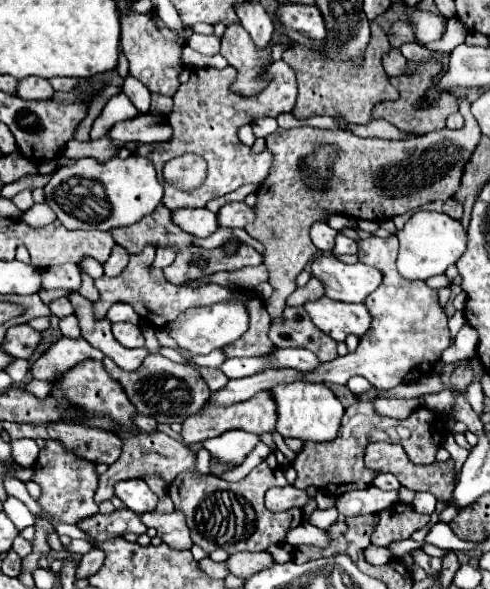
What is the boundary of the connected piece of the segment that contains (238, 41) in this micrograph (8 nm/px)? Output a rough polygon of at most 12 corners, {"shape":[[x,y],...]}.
{"shape":[[229,25],[221,55],[251,85],[269,61],[271,45],[259,51],[241,25]]}

